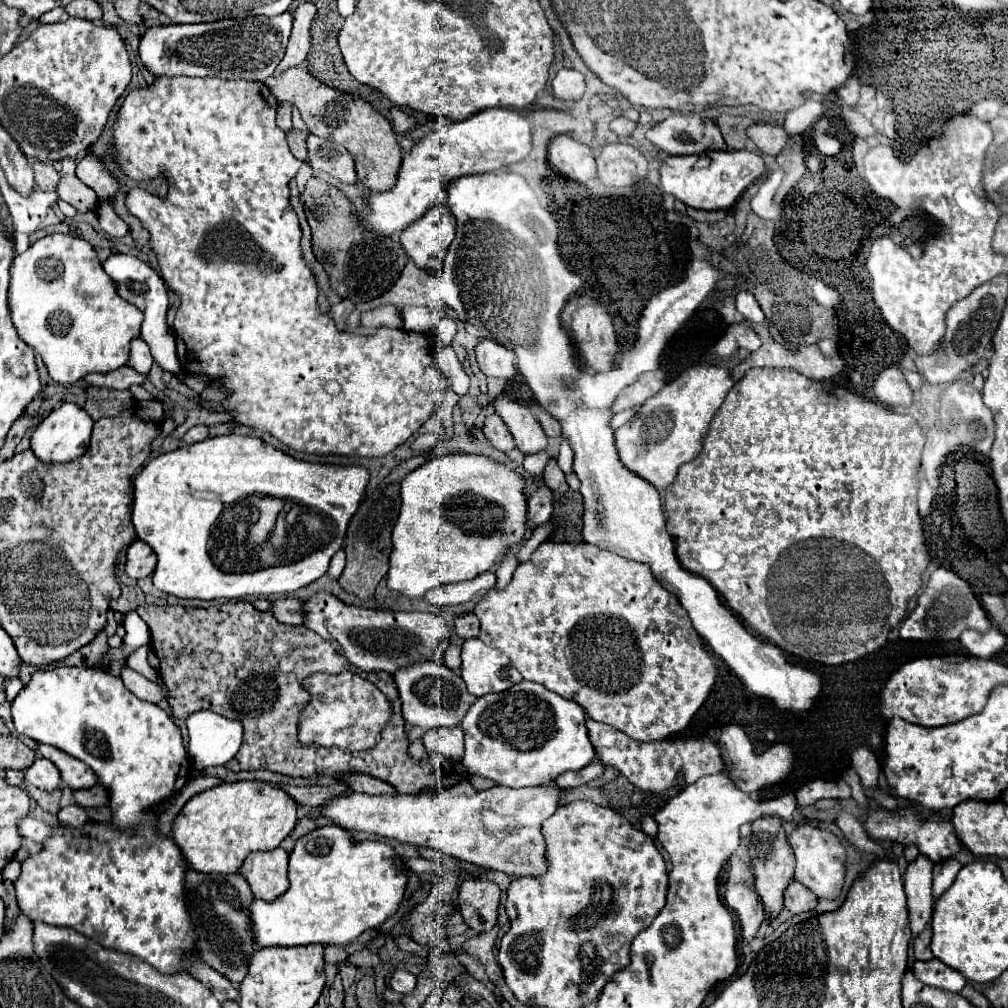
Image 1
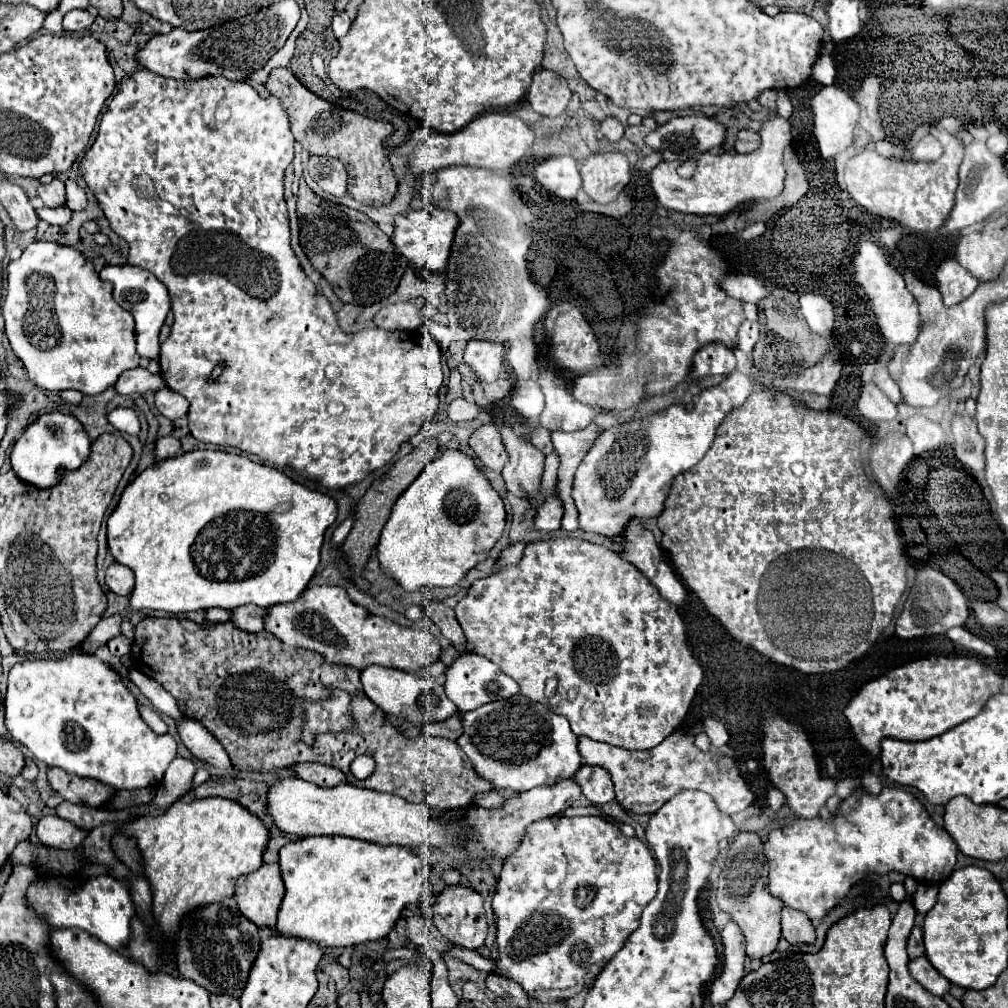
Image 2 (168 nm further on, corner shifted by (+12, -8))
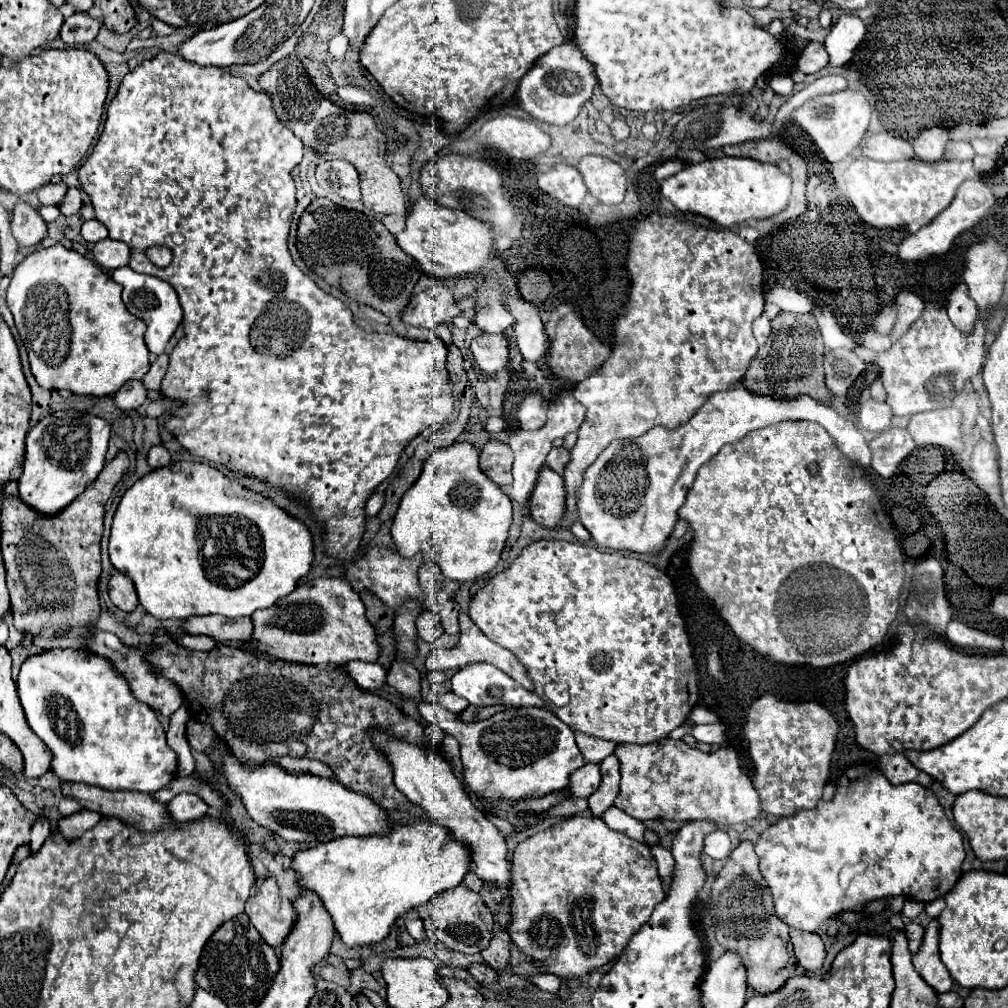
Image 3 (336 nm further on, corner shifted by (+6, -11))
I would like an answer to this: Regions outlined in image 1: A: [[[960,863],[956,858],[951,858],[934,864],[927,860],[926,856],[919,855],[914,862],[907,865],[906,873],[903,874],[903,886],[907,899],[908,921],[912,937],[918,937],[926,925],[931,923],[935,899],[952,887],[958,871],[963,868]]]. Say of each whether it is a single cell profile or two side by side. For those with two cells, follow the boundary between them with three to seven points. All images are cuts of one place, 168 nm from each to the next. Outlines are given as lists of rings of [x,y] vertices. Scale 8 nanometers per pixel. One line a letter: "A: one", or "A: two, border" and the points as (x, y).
A: two, border (935, 864), (932, 868), (931, 881), (931, 892), (935, 898)

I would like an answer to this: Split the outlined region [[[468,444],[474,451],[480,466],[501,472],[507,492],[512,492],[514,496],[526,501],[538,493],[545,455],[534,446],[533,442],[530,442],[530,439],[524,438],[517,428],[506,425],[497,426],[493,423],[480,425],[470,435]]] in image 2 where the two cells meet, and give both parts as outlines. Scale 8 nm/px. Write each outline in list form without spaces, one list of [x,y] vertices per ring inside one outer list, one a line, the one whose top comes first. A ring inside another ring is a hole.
[[[493,423],[480,425],[474,430],[468,444],[478,464],[487,469],[500,473],[508,461],[508,451],[502,442],[499,426]]]
[[[499,426],[502,442],[508,451],[508,461],[501,471],[507,492],[529,501],[538,493],[544,470],[545,455],[524,438],[517,428]]]

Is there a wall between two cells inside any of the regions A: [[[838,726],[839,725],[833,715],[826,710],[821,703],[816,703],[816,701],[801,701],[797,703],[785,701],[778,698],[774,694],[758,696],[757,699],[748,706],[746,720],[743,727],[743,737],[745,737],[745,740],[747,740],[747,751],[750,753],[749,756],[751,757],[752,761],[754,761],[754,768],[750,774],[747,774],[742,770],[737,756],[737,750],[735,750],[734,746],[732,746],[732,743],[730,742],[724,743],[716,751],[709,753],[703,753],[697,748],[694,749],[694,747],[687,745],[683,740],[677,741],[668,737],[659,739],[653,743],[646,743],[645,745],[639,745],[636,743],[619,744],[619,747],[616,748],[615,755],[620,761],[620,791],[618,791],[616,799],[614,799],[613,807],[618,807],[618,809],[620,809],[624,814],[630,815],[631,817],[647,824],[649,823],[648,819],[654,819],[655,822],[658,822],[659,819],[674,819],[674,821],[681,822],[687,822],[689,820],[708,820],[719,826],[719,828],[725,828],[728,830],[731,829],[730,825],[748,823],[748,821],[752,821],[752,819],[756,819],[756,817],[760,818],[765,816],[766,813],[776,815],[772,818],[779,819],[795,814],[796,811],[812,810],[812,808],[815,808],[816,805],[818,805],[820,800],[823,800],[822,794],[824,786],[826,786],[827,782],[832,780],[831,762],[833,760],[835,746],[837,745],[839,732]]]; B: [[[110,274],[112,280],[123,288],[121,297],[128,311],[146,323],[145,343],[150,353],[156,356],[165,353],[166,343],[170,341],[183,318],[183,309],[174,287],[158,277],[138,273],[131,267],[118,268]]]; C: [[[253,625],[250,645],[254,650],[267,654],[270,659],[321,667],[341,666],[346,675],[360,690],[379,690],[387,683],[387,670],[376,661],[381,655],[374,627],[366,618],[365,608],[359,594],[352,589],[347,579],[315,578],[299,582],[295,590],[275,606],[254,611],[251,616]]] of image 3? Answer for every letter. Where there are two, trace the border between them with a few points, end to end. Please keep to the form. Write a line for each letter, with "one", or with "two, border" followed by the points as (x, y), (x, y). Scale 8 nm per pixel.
A: two, border (750, 774), (748, 778), (758, 795), (760, 813), (762, 815)
B: one
C: two, border (375, 662), (354, 659), (343, 662), (340, 665)

